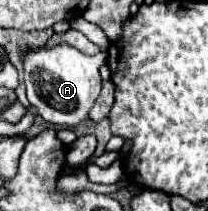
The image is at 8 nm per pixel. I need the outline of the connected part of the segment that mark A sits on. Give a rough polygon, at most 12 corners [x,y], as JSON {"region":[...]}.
{"region":[[66,42],[24,52],[30,104],[76,126],[100,94],[100,66]]}

